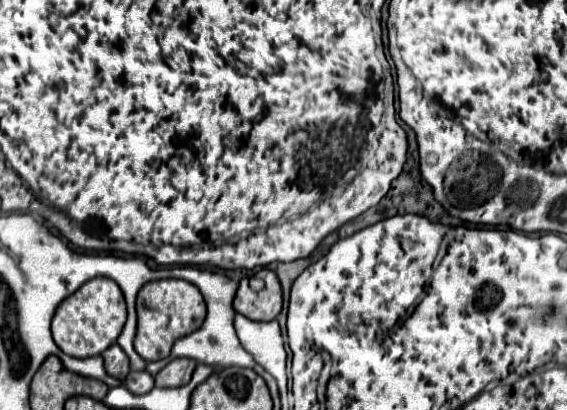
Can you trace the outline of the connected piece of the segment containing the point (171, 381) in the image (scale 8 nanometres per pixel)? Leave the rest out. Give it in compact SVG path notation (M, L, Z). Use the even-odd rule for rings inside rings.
M172 359L158 375L156 375L156 387L180 387L186 385L196 369L194 359Z

